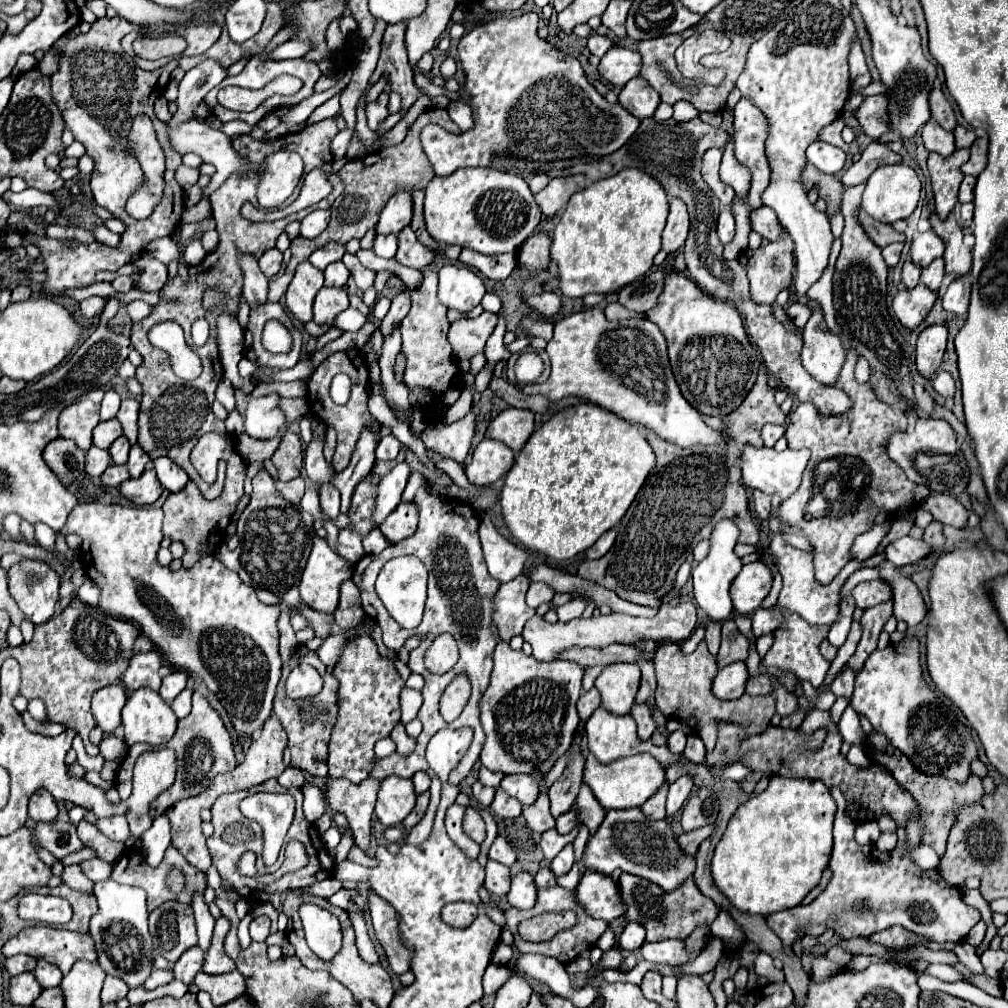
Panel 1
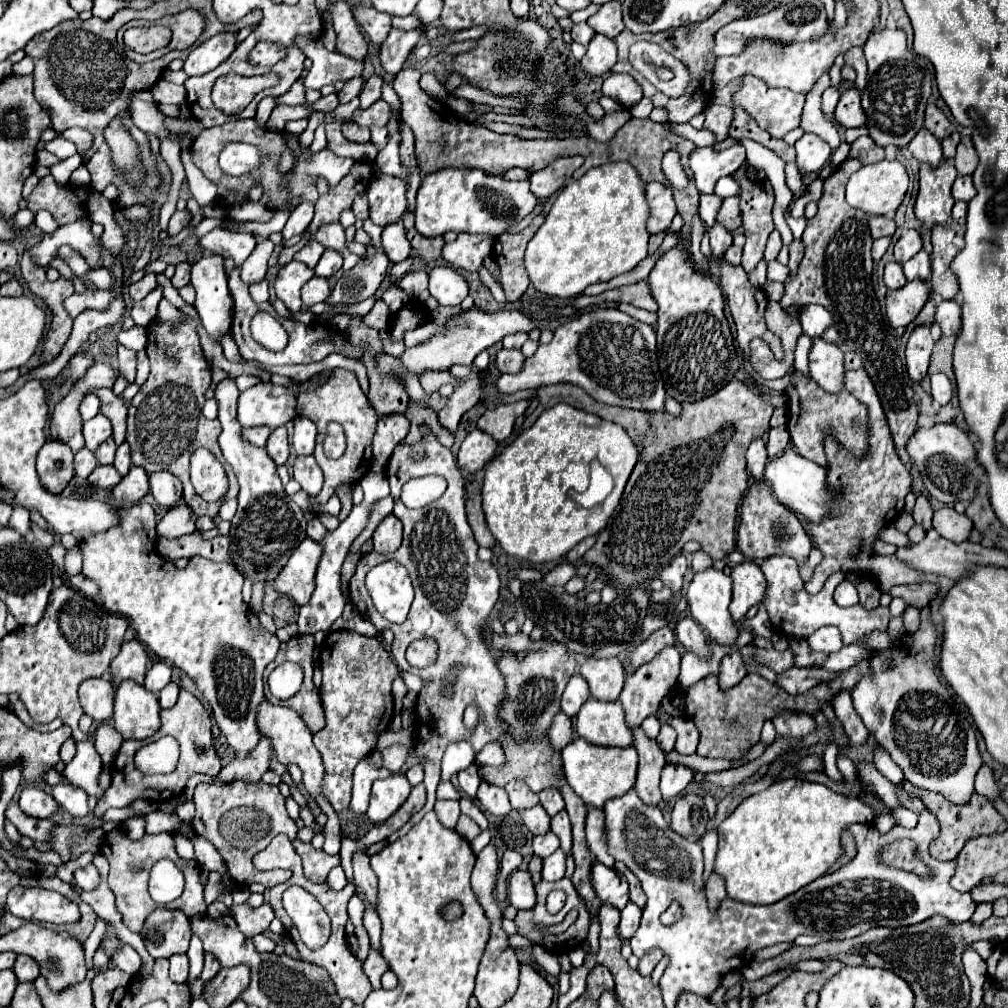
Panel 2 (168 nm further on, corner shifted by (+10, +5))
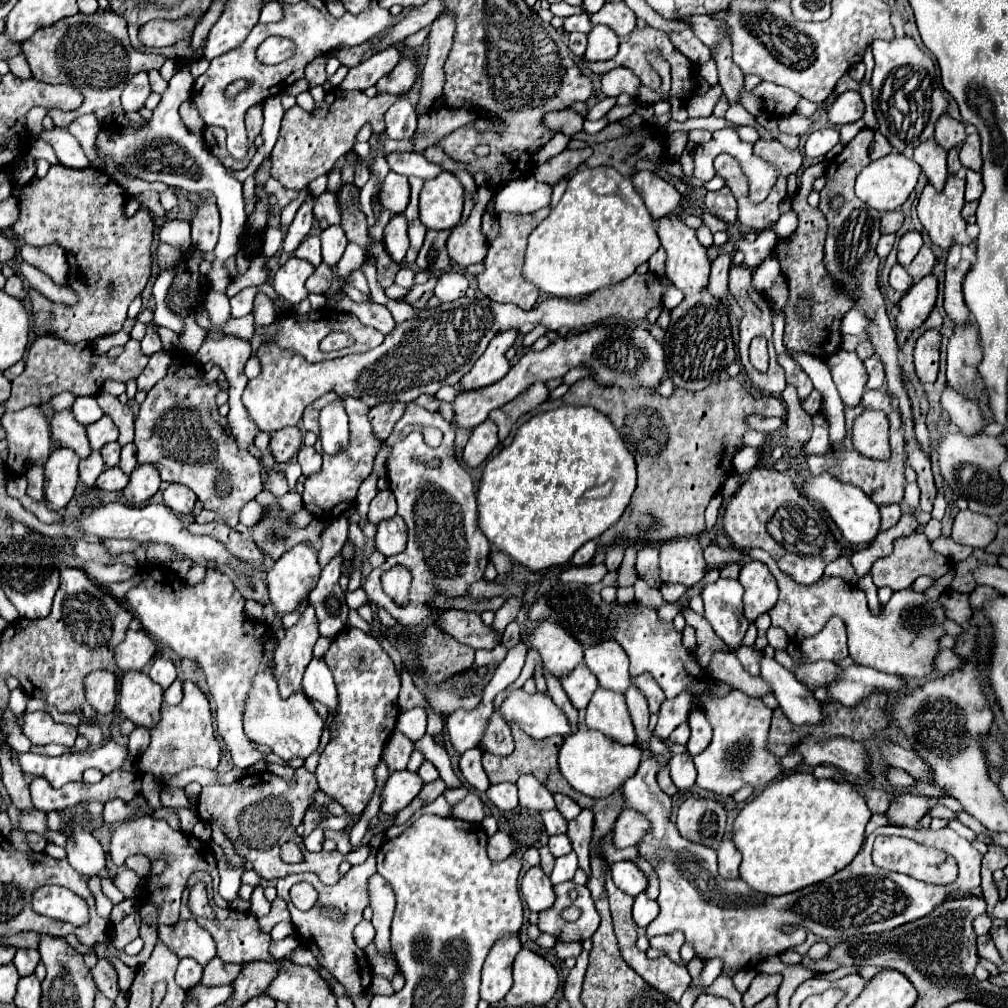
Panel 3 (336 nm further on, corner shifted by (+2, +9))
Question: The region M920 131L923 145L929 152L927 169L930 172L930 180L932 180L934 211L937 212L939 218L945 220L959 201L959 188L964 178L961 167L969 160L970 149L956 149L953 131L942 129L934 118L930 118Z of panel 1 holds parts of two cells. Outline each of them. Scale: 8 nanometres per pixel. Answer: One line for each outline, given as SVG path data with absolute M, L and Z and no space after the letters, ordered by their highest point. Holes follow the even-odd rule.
M930 118L920 131L923 145L929 153L949 157L956 150L953 131L942 129L934 118Z
M959 148L949 157L929 153L927 169L932 180L934 211L945 220L959 201L959 188L964 174L962 165L970 158L970 149Z

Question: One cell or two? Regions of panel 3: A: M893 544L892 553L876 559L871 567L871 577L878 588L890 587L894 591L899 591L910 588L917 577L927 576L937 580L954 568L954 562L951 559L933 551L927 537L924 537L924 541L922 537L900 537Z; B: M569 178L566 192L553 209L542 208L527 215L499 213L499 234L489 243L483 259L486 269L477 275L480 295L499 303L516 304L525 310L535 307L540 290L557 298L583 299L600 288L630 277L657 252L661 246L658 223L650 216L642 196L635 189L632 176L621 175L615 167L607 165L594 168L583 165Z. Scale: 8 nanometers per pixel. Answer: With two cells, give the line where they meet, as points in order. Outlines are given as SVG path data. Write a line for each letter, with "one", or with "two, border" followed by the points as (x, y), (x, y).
A: one
B: two, border (551, 209), (529, 234), (523, 260), (523, 276), (539, 290)

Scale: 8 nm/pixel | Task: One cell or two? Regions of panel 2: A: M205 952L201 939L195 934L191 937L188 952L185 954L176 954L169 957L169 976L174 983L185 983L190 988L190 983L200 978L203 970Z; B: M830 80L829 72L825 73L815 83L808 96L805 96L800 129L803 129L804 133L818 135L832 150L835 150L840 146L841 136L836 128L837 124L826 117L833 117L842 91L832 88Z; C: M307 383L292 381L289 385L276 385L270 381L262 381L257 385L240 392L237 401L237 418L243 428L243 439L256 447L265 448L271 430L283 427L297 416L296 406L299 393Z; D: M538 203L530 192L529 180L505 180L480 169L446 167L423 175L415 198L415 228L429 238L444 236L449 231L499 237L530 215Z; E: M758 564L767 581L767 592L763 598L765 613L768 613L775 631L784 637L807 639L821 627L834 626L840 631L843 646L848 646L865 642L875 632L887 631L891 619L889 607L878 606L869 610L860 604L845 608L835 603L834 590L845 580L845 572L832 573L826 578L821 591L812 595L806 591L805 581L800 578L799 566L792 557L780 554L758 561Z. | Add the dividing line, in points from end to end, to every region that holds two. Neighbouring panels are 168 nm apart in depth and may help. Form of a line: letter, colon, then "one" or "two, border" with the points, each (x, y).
A: two, border (185, 954), (188, 959), (188, 975), (185, 982)
B: two, border (829, 85), (821, 93), (819, 106), (819, 109), (826, 116)
C: two, border (243, 428), (264, 425), (270, 430)
D: one
E: one

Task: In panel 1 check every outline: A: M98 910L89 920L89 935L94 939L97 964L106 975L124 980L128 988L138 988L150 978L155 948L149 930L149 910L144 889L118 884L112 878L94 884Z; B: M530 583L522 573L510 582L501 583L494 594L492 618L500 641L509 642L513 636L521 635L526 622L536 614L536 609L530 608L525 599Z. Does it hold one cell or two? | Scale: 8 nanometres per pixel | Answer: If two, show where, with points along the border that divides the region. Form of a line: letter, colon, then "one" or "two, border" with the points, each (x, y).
A: one
B: one

